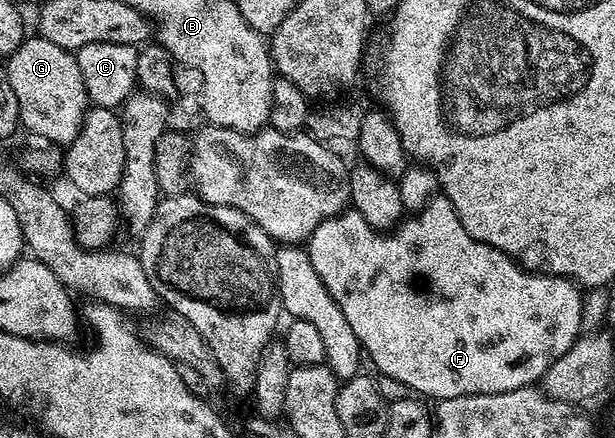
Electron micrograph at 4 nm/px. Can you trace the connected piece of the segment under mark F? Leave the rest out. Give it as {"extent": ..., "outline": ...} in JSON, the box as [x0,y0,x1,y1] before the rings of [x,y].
{"extent":[306,194,584,402],"outline":[[[442,194],[433,196],[424,209],[397,224],[389,233],[371,228],[366,218],[362,218],[362,214],[358,214],[355,210],[339,212],[337,216],[331,216],[329,220],[322,222],[318,230],[314,230],[314,234],[306,241],[306,247],[310,254],[310,262],[314,262],[314,270],[318,270],[318,278],[322,278],[322,286],[330,290],[330,298],[334,298],[342,314],[346,314],[346,322],[350,322],[354,334],[358,334],[358,342],[366,353],[367,359],[369,356],[376,363],[375,371],[390,374],[390,378],[398,378],[398,382],[405,384],[413,393],[424,398],[433,396],[433,401],[436,402],[459,396],[477,396],[478,394],[489,396],[499,392],[513,392],[519,388],[535,385],[543,381],[549,366],[558,358],[562,358],[566,350],[570,350],[570,346],[582,332],[580,323],[582,322],[584,297],[581,289],[573,281],[565,280],[562,276],[530,272],[527,268],[521,268],[502,250],[474,239],[466,230],[466,226],[462,226],[450,198]]]}

